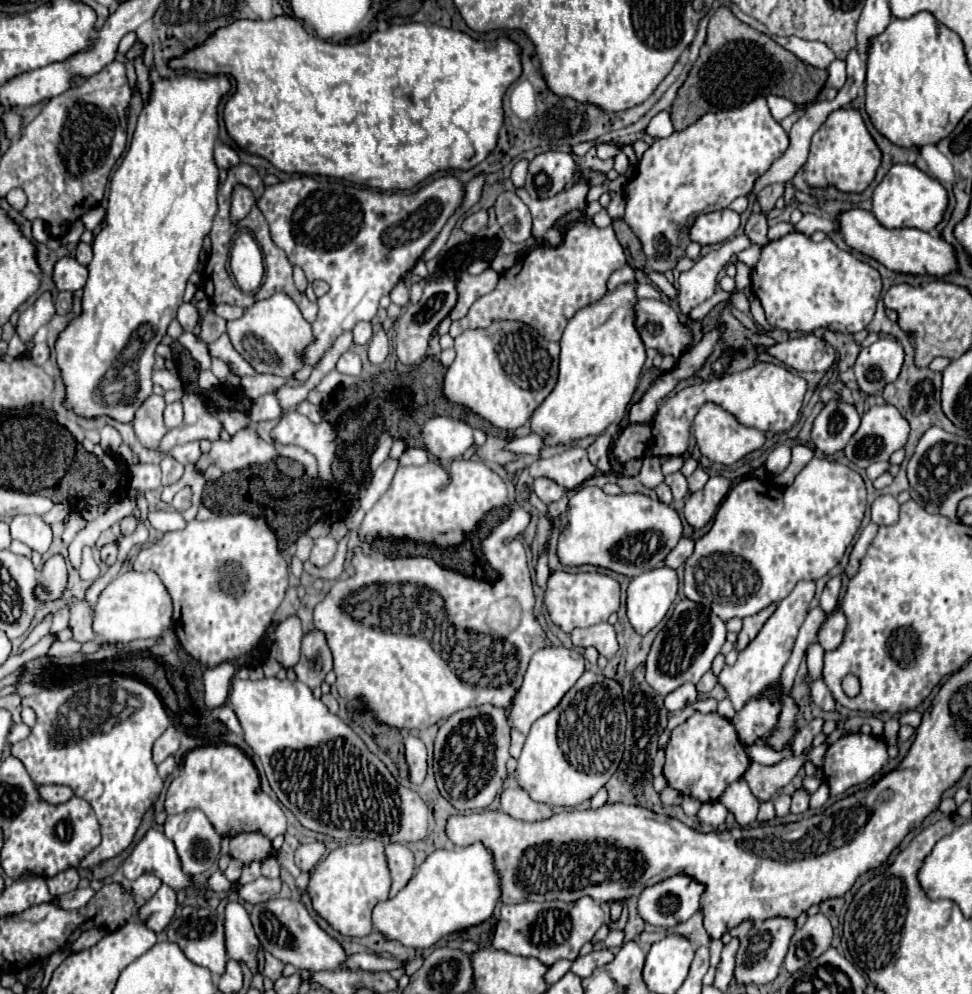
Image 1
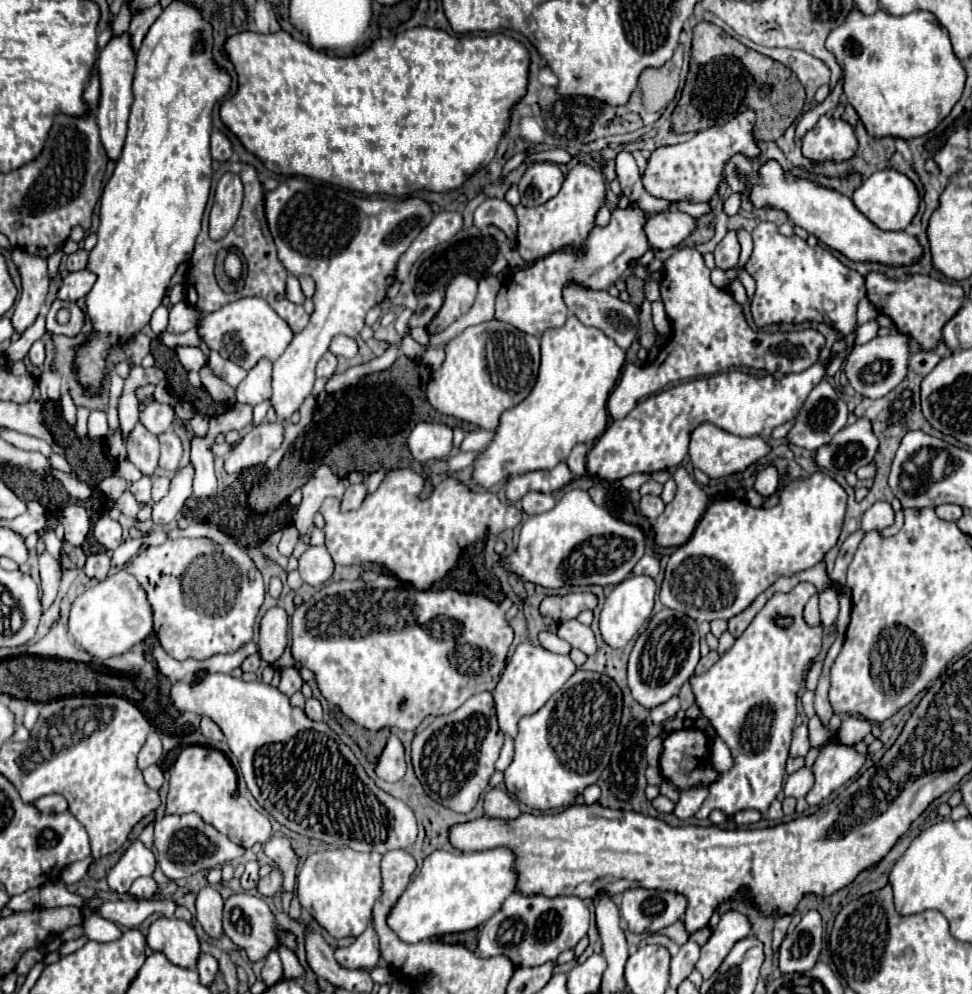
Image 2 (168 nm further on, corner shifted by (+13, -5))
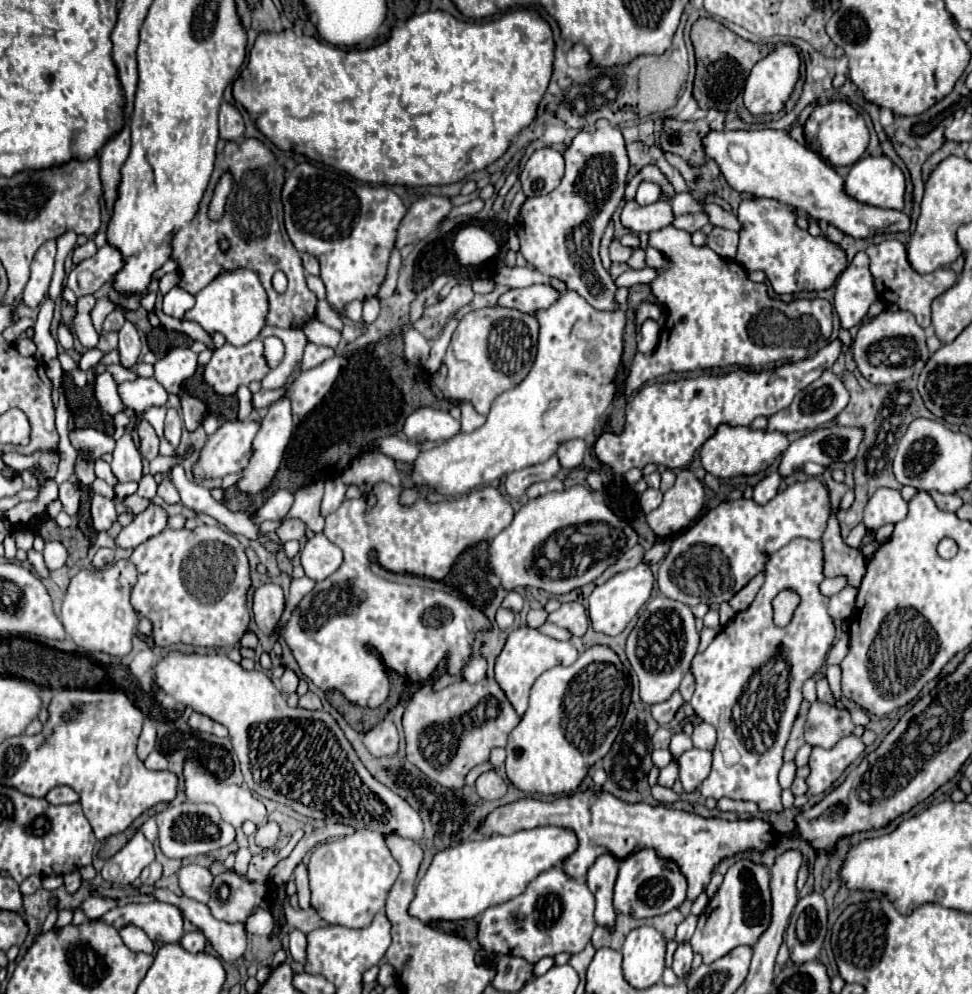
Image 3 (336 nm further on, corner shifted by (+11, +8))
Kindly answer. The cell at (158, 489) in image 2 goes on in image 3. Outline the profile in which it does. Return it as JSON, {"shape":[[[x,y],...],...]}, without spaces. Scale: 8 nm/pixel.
{"shape":[[[165,478],[161,484],[159,484],[159,490],[157,490],[157,496],[165,502],[165,504],[179,504],[179,492],[177,488],[173,486],[173,482],[169,478]]]}

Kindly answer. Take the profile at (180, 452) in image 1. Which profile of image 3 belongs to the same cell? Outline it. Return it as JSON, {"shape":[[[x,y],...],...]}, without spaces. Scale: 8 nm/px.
{"shape":[[[175,408],[167,410],[167,418],[165,418],[165,438],[177,448],[179,446],[179,438],[183,432],[183,420],[179,416],[179,412]]]}

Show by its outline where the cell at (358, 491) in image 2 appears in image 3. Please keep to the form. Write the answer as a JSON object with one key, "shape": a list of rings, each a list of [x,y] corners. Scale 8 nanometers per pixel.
{"shape":[[[341,478],[325,482],[325,496],[321,500],[321,516],[327,516],[339,508],[339,504],[345,500],[345,490],[347,486],[341,482]]]}

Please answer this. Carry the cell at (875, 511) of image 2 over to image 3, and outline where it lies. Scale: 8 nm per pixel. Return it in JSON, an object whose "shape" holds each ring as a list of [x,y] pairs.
{"shape":[[[879,488],[865,508],[865,526],[877,530],[883,524],[897,524],[907,516],[907,502],[901,498],[899,490]]]}

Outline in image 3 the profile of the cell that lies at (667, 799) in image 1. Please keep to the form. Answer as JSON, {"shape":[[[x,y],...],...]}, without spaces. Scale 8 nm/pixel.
{"shape":[[[655,784],[655,786],[651,788],[651,794],[653,794],[653,798],[659,800],[661,804],[673,804],[673,802],[679,800],[679,796],[677,796],[671,788],[663,788],[663,786],[659,786],[659,784]]]}

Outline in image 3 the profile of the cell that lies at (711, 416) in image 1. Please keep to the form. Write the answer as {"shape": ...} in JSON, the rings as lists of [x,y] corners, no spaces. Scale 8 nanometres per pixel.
{"shape":[[[719,426],[717,434],[709,438],[701,446],[701,464],[707,472],[717,478],[733,478],[733,476],[753,476],[763,472],[767,466],[775,462],[789,448],[789,440],[783,432],[765,432],[765,430],[751,430],[747,426],[731,428]]]}

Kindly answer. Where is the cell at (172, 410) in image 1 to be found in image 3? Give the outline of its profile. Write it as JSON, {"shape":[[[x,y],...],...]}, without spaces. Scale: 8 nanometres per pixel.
{"shape":[[[137,376],[135,380],[119,384],[117,390],[123,402],[139,414],[143,414],[151,406],[163,406],[167,402],[167,392],[155,378]]]}

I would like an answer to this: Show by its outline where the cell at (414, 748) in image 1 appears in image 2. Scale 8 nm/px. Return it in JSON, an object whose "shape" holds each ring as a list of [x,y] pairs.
{"shape":[[[391,735],[387,741],[387,747],[383,749],[383,755],[379,757],[379,763],[375,765],[375,773],[385,781],[399,781],[403,779],[407,769],[405,761],[405,749],[397,735]]]}

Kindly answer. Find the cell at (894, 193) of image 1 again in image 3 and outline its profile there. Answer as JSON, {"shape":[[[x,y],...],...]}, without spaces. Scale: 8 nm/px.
{"shape":[[[865,156],[847,174],[845,192],[869,206],[903,210],[905,176],[887,156]]]}

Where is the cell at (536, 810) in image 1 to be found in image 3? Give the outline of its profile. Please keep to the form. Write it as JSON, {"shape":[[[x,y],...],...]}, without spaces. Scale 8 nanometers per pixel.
{"shape":[[[493,770],[483,772],[483,774],[477,778],[475,788],[477,788],[477,794],[479,794],[483,800],[499,800],[499,798],[503,798],[505,792],[507,792],[505,780],[503,780],[497,772],[493,772]]]}

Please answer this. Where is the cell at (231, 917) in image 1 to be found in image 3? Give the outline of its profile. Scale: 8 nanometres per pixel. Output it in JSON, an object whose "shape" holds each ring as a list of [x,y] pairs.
{"shape":[[[185,864],[185,866],[181,866],[177,878],[179,878],[179,888],[181,888],[183,896],[189,896],[203,904],[209,902],[209,888],[211,888],[213,876],[205,866]]]}

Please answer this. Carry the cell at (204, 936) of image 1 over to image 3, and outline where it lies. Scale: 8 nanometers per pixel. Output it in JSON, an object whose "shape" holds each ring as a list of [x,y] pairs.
{"shape":[[[137,902],[109,910],[103,922],[113,924],[117,930],[123,926],[139,926],[157,944],[179,942],[183,936],[183,918],[177,906],[165,902]]]}

